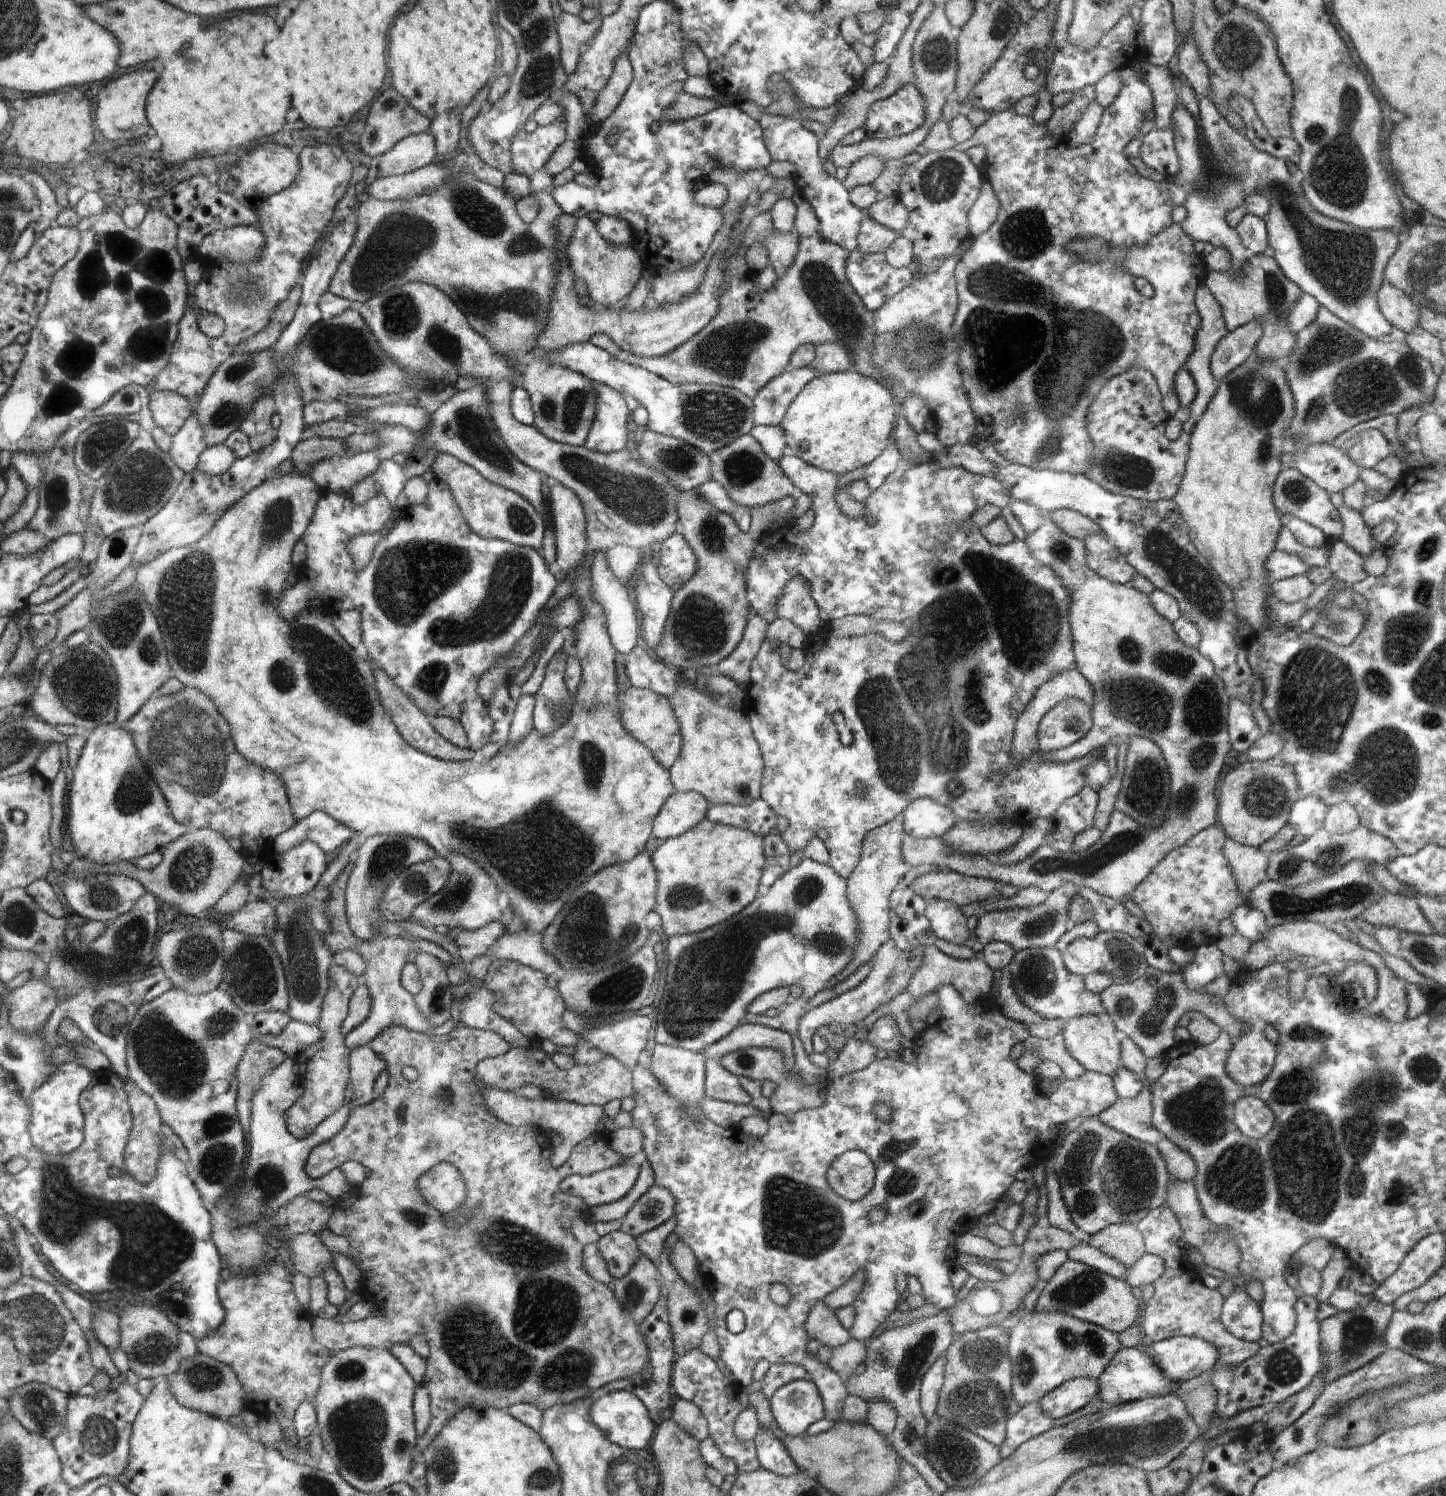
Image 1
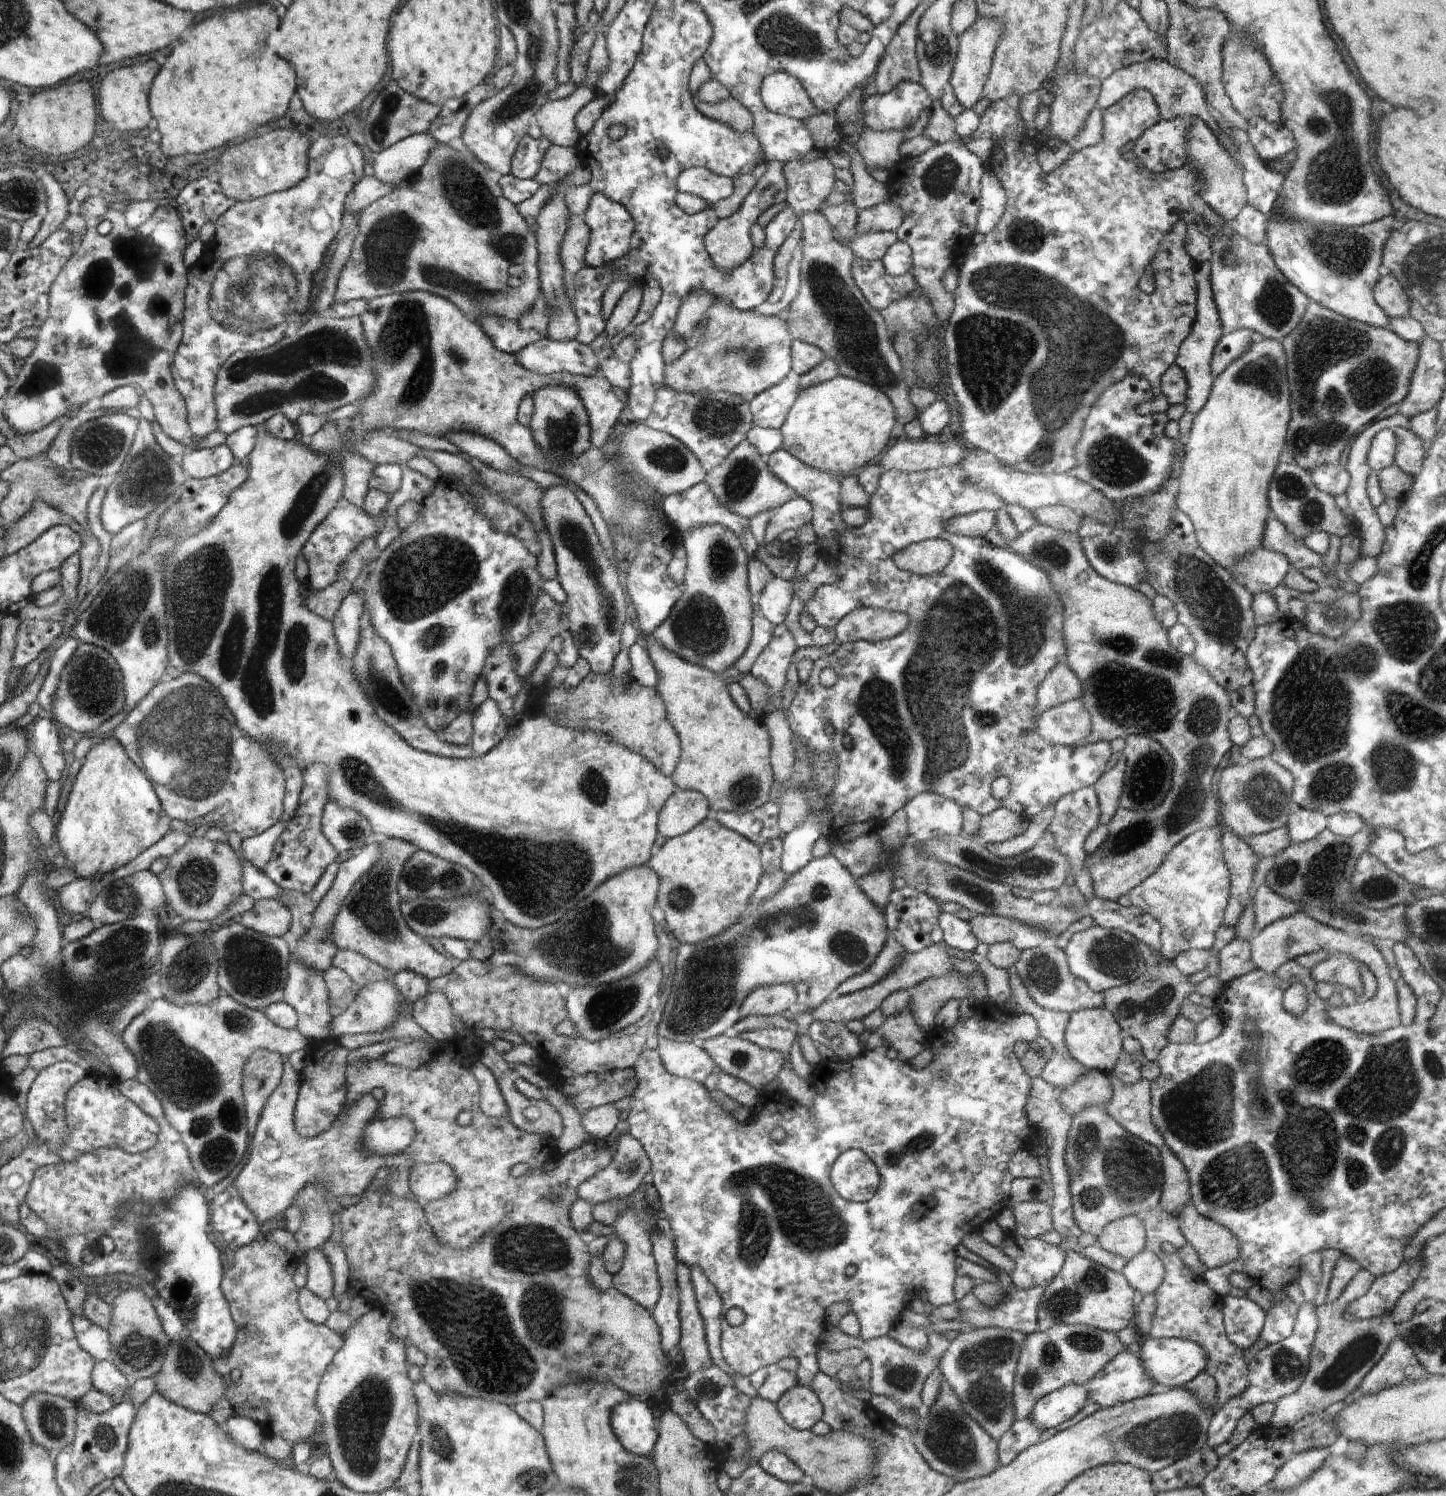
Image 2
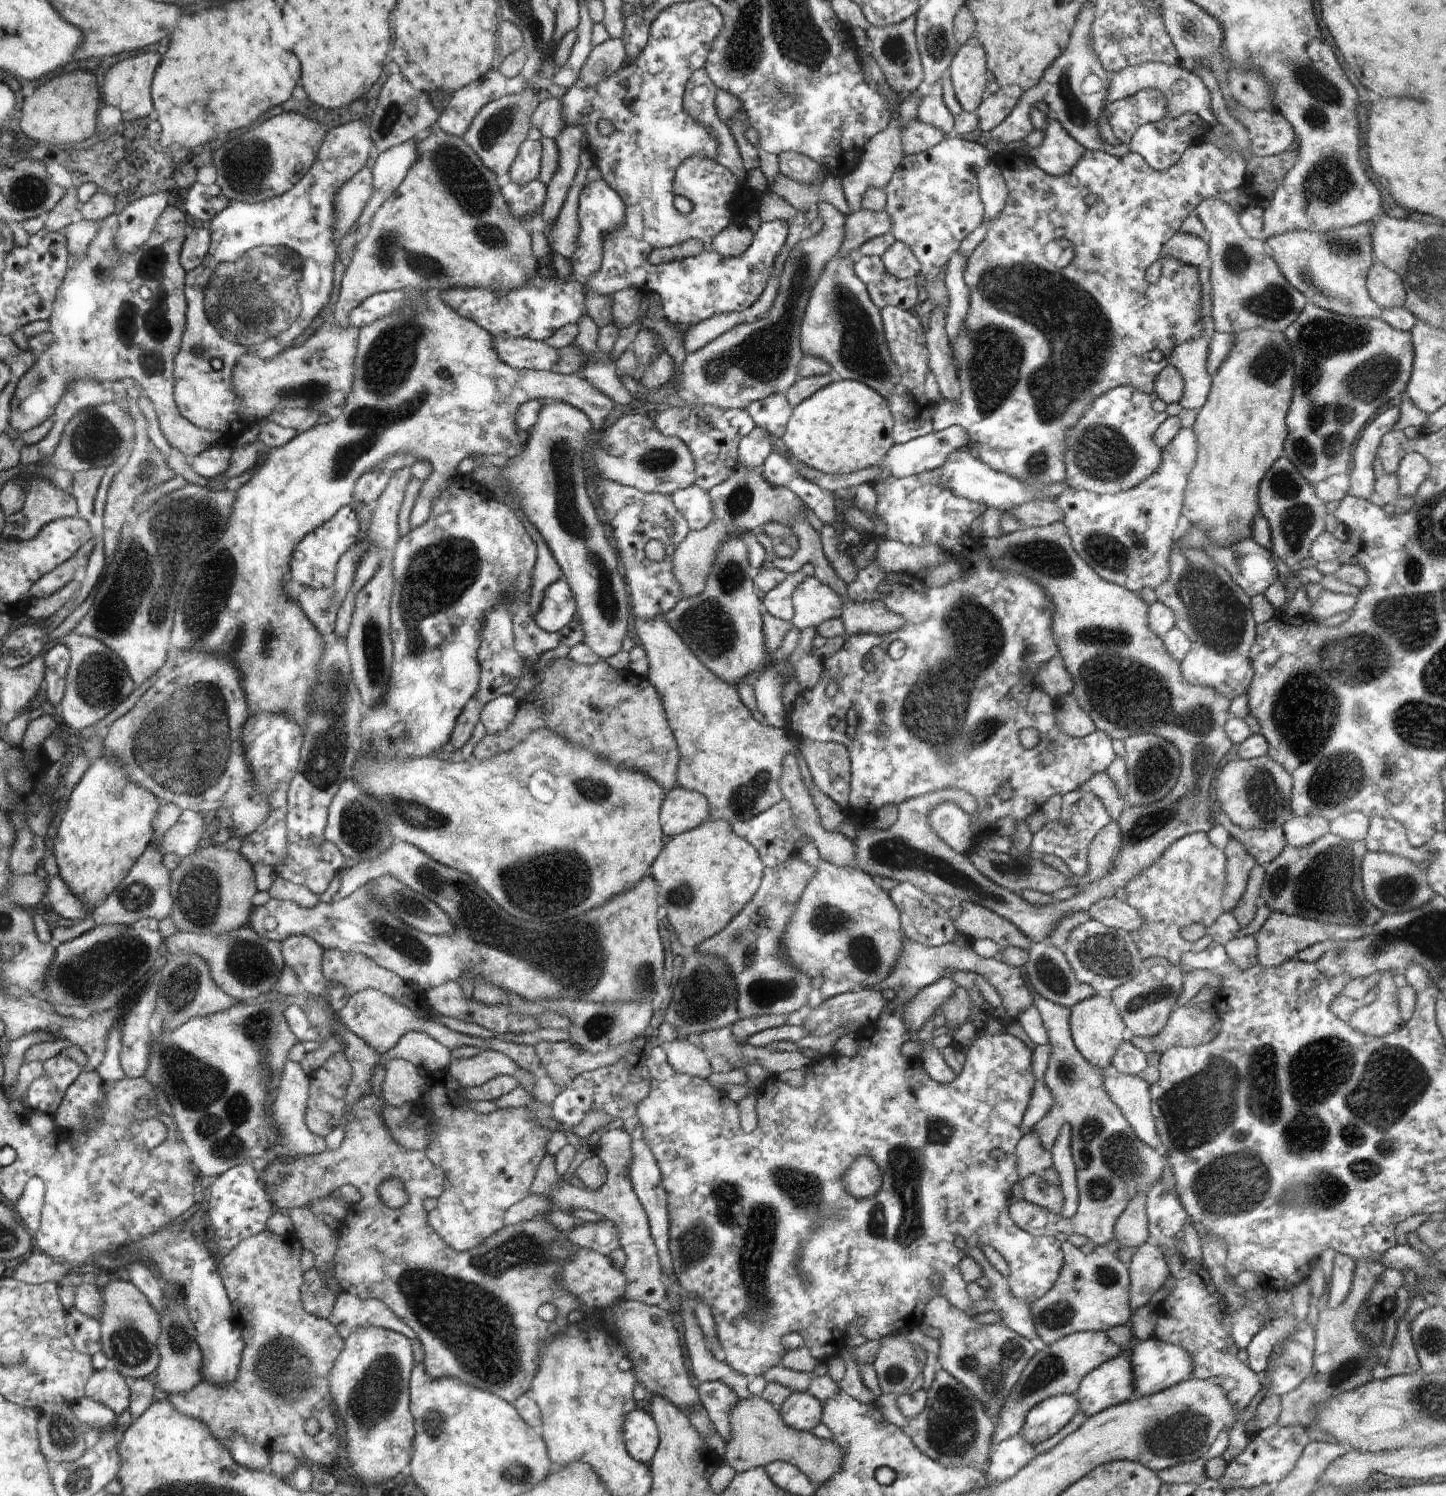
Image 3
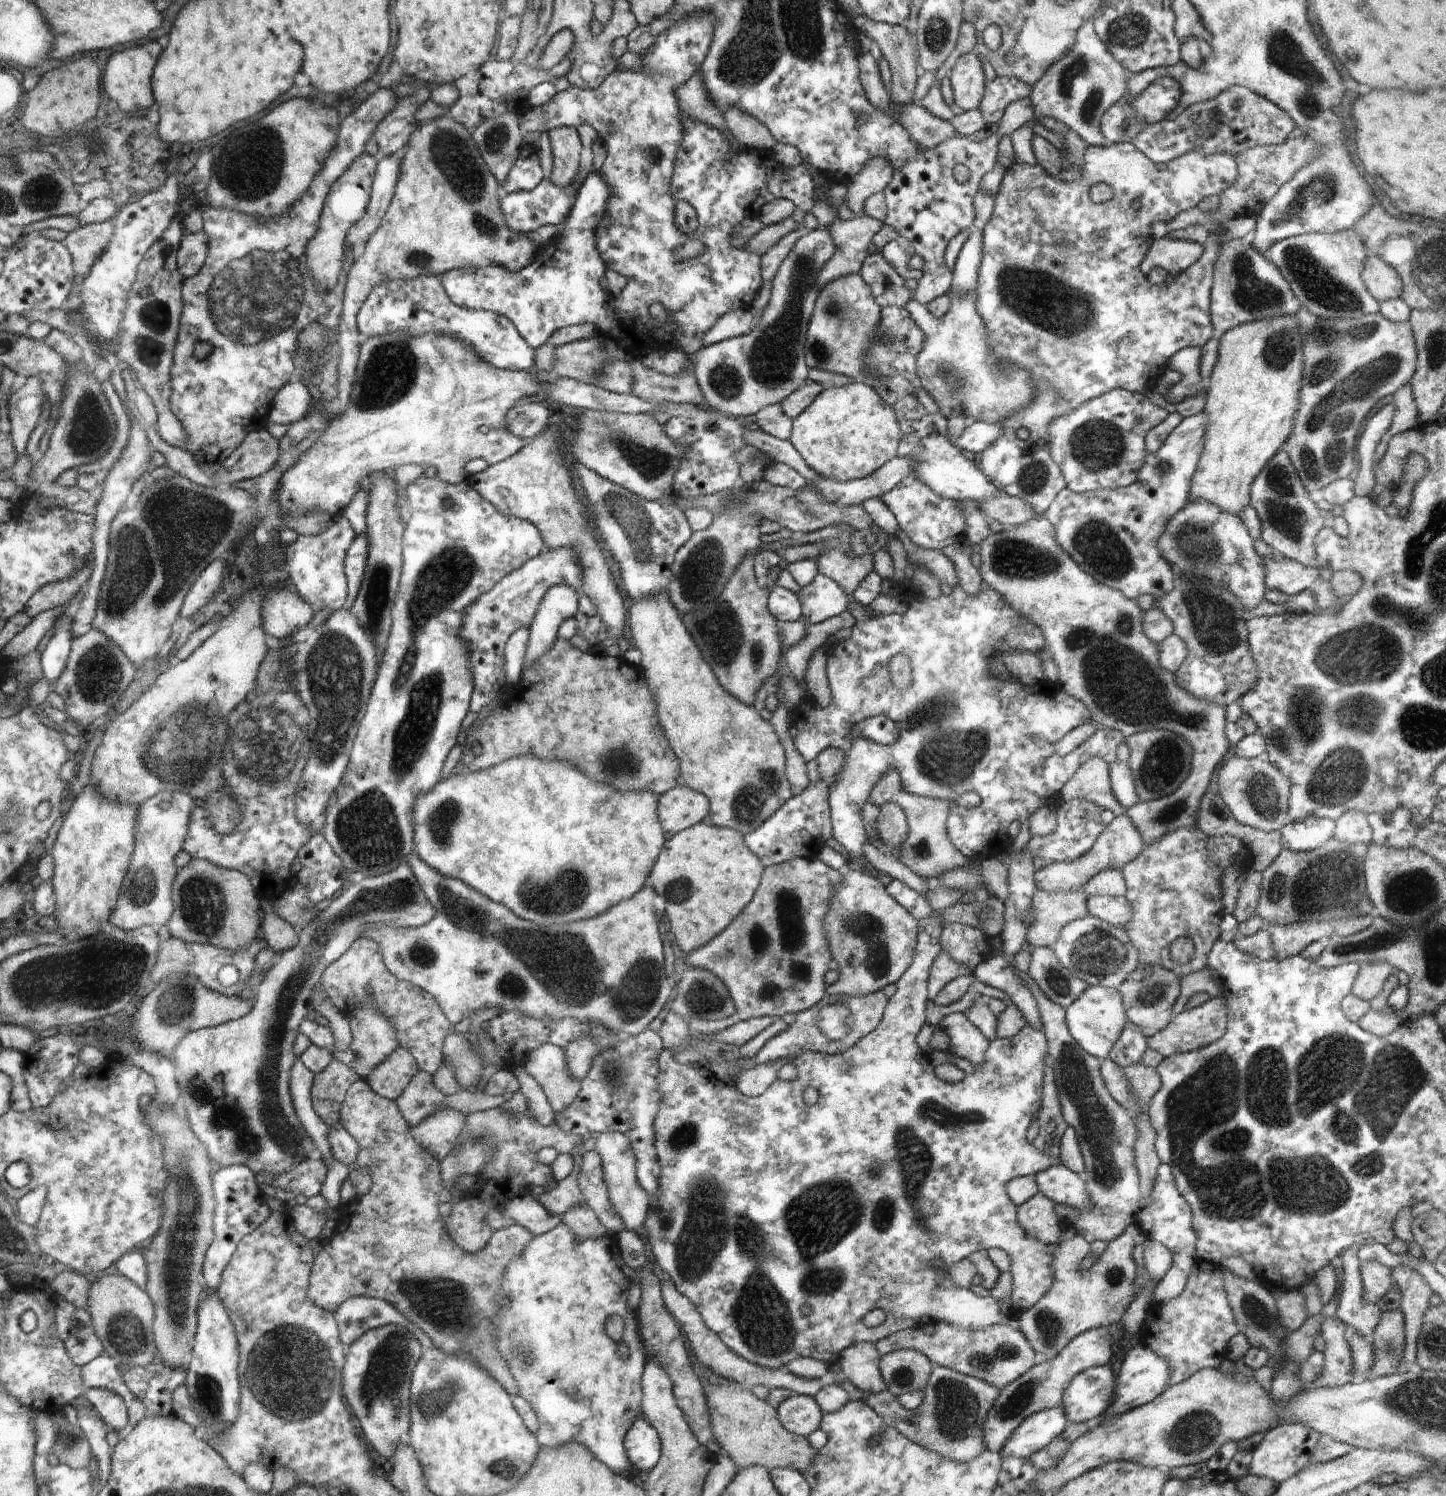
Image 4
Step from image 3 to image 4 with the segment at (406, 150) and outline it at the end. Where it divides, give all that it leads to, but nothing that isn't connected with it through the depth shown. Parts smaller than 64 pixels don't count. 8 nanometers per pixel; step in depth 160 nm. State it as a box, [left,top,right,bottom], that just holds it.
[346,147,406,248]

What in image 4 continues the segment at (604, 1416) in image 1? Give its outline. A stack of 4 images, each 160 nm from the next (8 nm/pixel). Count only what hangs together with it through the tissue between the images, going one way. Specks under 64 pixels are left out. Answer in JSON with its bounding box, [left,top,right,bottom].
[626,1420,661,1470]

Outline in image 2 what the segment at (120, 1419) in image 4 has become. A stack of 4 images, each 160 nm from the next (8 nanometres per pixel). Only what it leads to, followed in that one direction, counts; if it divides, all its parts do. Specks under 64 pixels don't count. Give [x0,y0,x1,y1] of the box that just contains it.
[92,1361,128,1401]

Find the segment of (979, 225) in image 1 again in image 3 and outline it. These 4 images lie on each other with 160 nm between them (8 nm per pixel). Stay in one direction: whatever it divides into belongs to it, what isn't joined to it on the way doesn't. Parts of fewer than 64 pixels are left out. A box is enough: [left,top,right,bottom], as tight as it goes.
[977,161,1009,222]

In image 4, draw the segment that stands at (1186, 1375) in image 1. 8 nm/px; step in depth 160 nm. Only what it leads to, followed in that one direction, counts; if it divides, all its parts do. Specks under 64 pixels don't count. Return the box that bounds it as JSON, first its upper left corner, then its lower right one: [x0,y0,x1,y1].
[1107,1341,1171,1417]

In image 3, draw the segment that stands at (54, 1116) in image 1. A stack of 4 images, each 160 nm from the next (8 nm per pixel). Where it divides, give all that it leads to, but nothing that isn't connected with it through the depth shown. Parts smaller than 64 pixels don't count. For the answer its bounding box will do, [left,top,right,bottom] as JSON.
[26,1052,83,1116]

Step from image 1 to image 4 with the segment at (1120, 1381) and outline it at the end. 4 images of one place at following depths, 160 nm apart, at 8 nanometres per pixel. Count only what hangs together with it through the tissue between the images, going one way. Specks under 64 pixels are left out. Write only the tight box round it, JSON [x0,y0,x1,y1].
[1061,1364,1116,1424]

